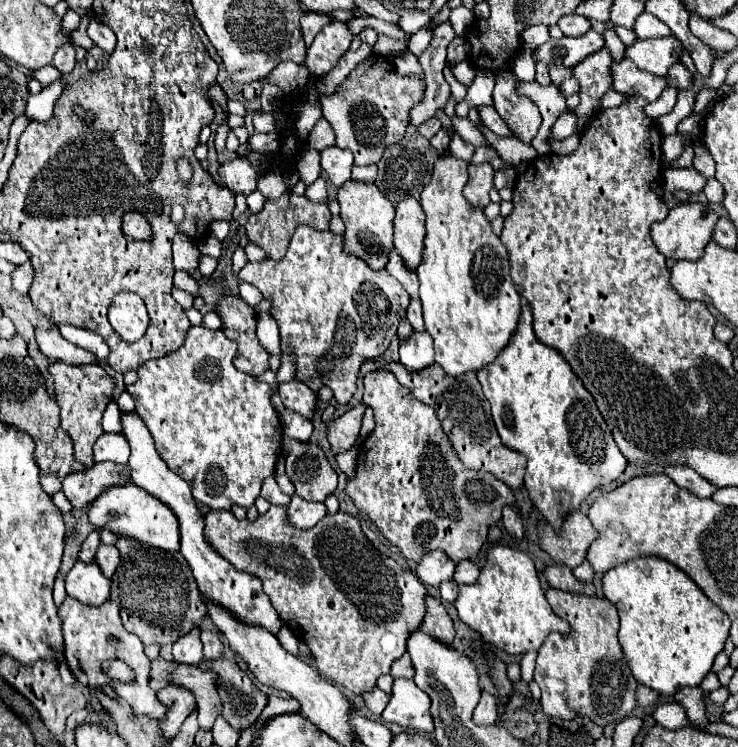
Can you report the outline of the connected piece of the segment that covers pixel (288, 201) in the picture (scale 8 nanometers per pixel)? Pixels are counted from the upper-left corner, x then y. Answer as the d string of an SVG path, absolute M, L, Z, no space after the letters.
M285 192L277 200L267 200L261 212L251 214L245 228L250 242L255 242L265 248L269 252L271 260L281 260L285 256L289 240L291 240L291 236L299 224L307 224L307 226L317 228L317 230L329 230L329 220L331 220L331 214L329 214L327 202L315 204L315 202L307 200L305 196Z

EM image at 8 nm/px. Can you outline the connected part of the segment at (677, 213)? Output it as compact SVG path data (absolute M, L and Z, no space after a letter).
M685 202L685 204L679 204L679 206L671 208L665 220L653 224L651 238L657 244L657 248L661 252L665 252L667 258L673 258L673 260L699 260L703 256L703 248L711 240L713 226L715 226L717 218L719 216L713 210L709 210L705 204Z

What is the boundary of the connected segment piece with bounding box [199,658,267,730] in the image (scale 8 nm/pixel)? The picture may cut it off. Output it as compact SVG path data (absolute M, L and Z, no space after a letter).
M231 658L203 660L199 668L217 674L217 694L221 696L225 720L237 730L249 728L265 708L267 696Z

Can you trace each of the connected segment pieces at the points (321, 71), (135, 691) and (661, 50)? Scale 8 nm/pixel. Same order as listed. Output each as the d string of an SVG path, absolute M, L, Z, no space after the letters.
M331 22L327 24L313 40L313 44L307 48L307 58L305 66L309 68L309 74L315 76L317 80L325 76L337 60L349 50L353 34L349 32L345 22Z
M67 596L63 606L59 608L59 616L63 622L63 638L65 638L65 660L75 674L75 678L89 688L103 688L111 680L101 672L101 662L109 658L119 658L127 662L135 670L135 682L133 684L119 684L115 682L113 688L115 692L133 708L135 714L145 714L149 718L163 718L165 716L165 706L157 700L155 692L149 688L149 668L151 660L143 654L143 642L127 632L123 628L121 616L119 616L119 606L107 600L101 606L85 606L77 602L75 598Z
M675 36L665 38L651 38L651 40L637 40L633 46L625 50L625 56L631 58L641 70L647 70L655 76L665 76L667 70L679 62L683 52L681 40Z

